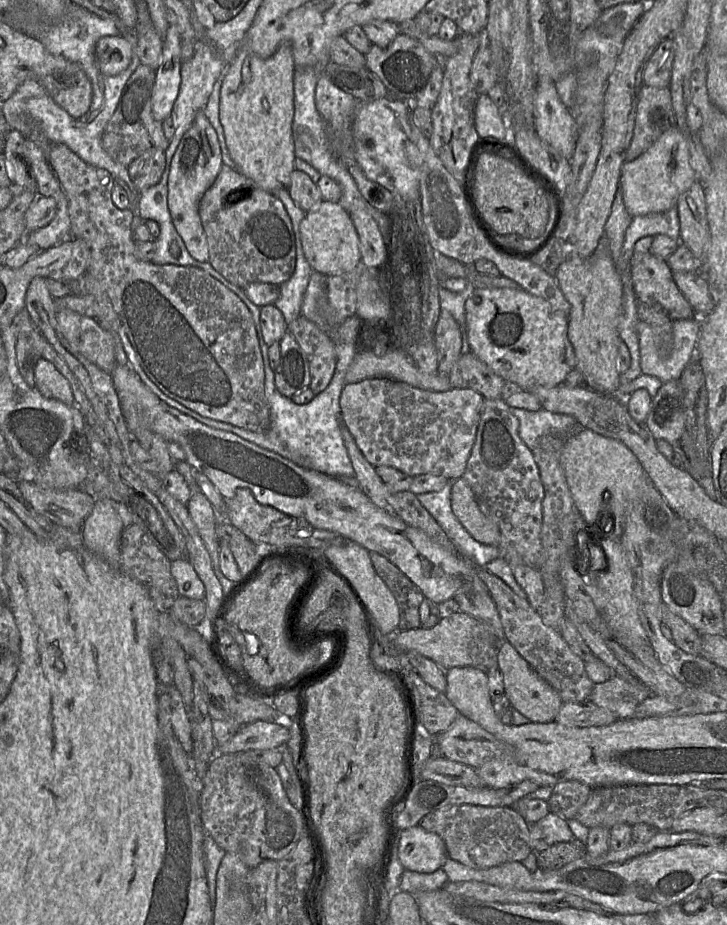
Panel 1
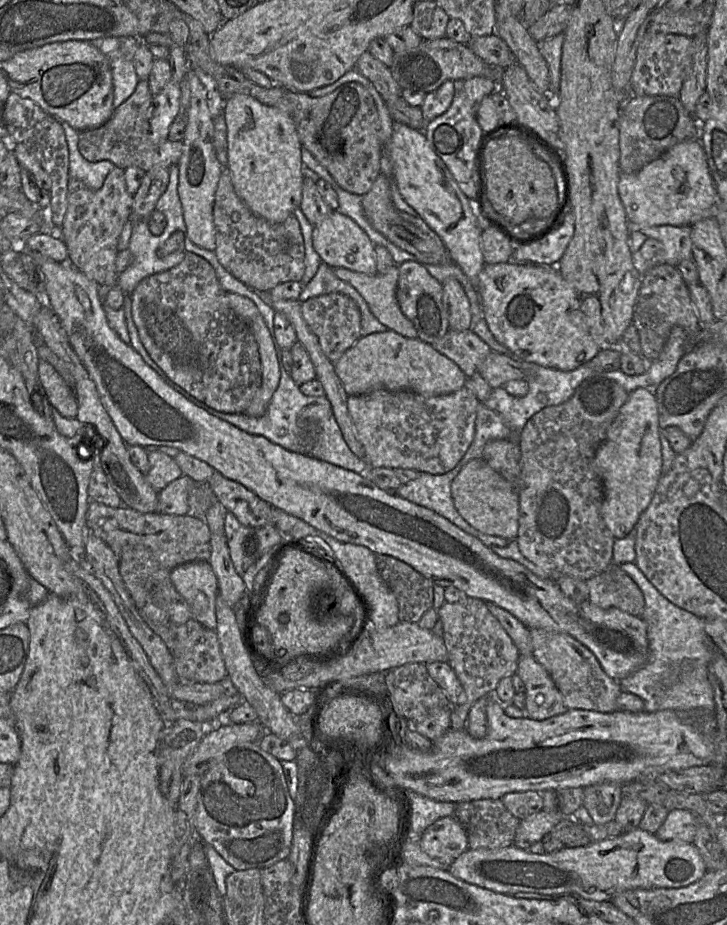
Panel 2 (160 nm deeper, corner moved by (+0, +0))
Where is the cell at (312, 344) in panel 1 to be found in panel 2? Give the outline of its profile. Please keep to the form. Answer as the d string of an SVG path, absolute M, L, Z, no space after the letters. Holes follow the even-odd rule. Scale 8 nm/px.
M341 293L311 297L302 303L302 316L317 336L327 358L335 363L361 337L361 313L353 299Z

